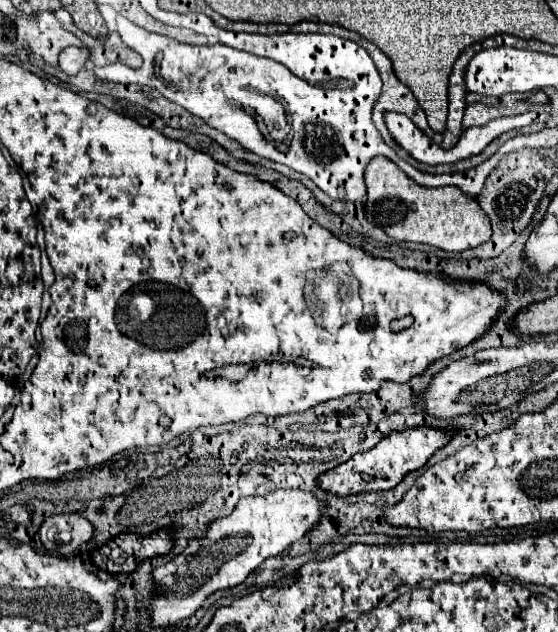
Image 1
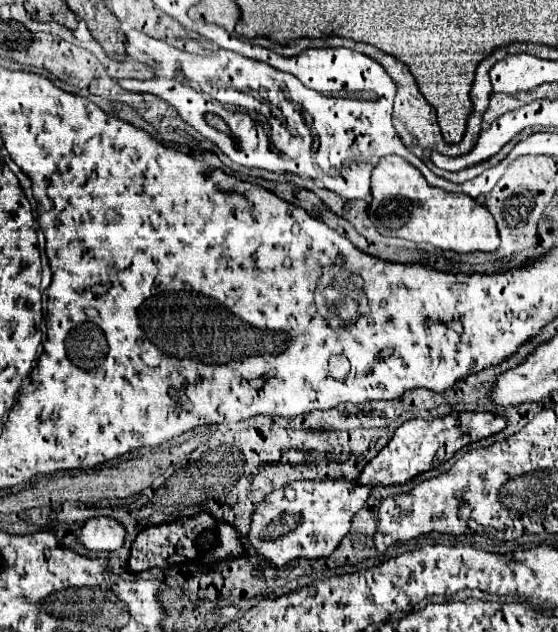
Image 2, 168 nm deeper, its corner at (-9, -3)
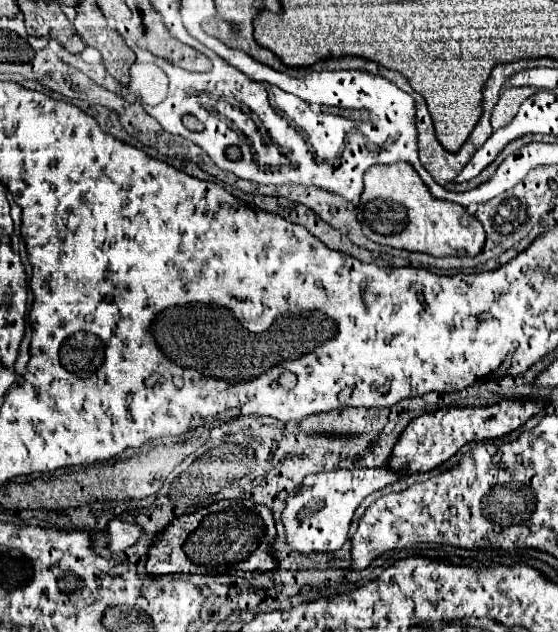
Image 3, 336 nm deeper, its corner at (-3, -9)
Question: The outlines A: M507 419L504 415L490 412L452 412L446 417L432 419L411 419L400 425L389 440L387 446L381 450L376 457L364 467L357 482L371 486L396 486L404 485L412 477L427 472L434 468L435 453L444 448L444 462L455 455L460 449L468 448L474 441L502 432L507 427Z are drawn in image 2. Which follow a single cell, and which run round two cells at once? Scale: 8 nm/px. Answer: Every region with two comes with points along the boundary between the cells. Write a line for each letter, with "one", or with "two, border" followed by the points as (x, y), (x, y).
A: one

